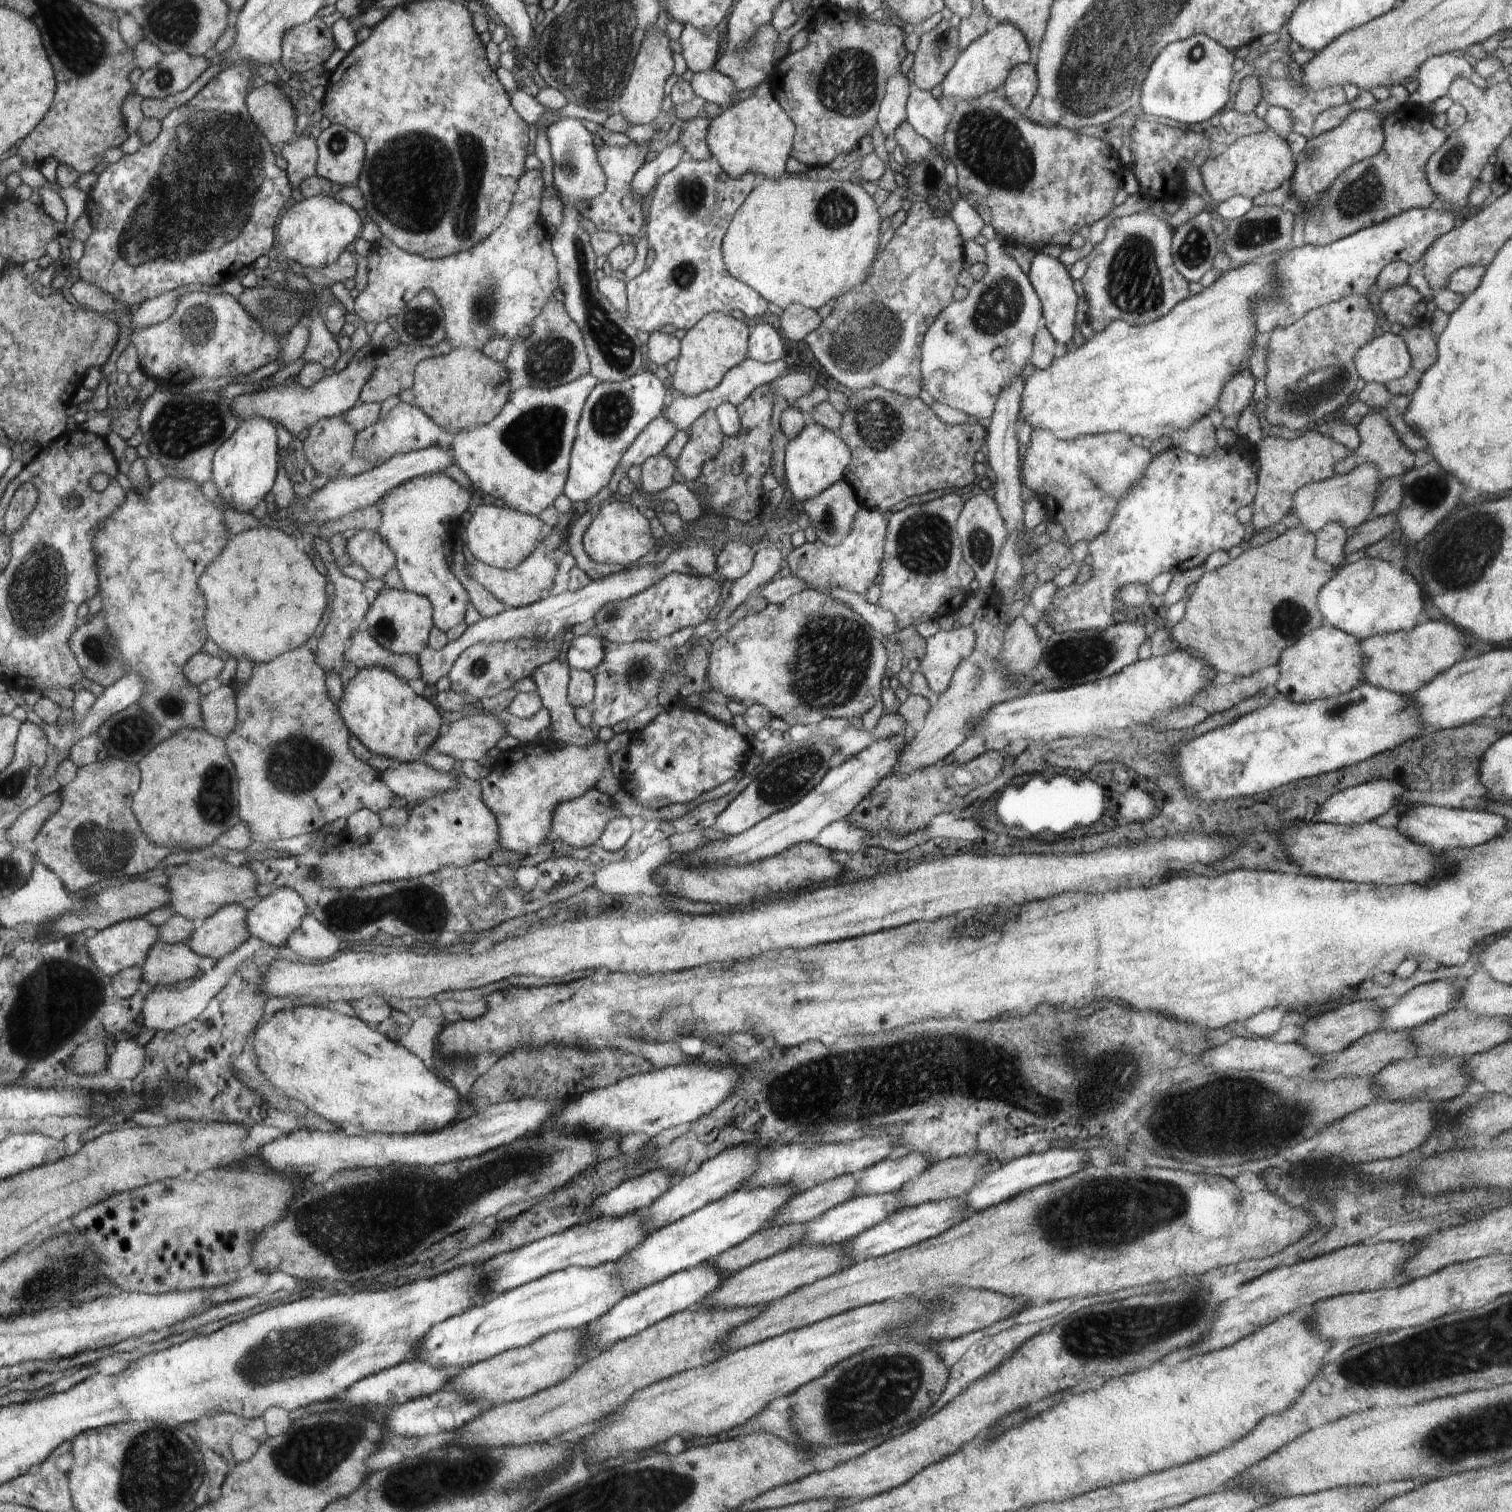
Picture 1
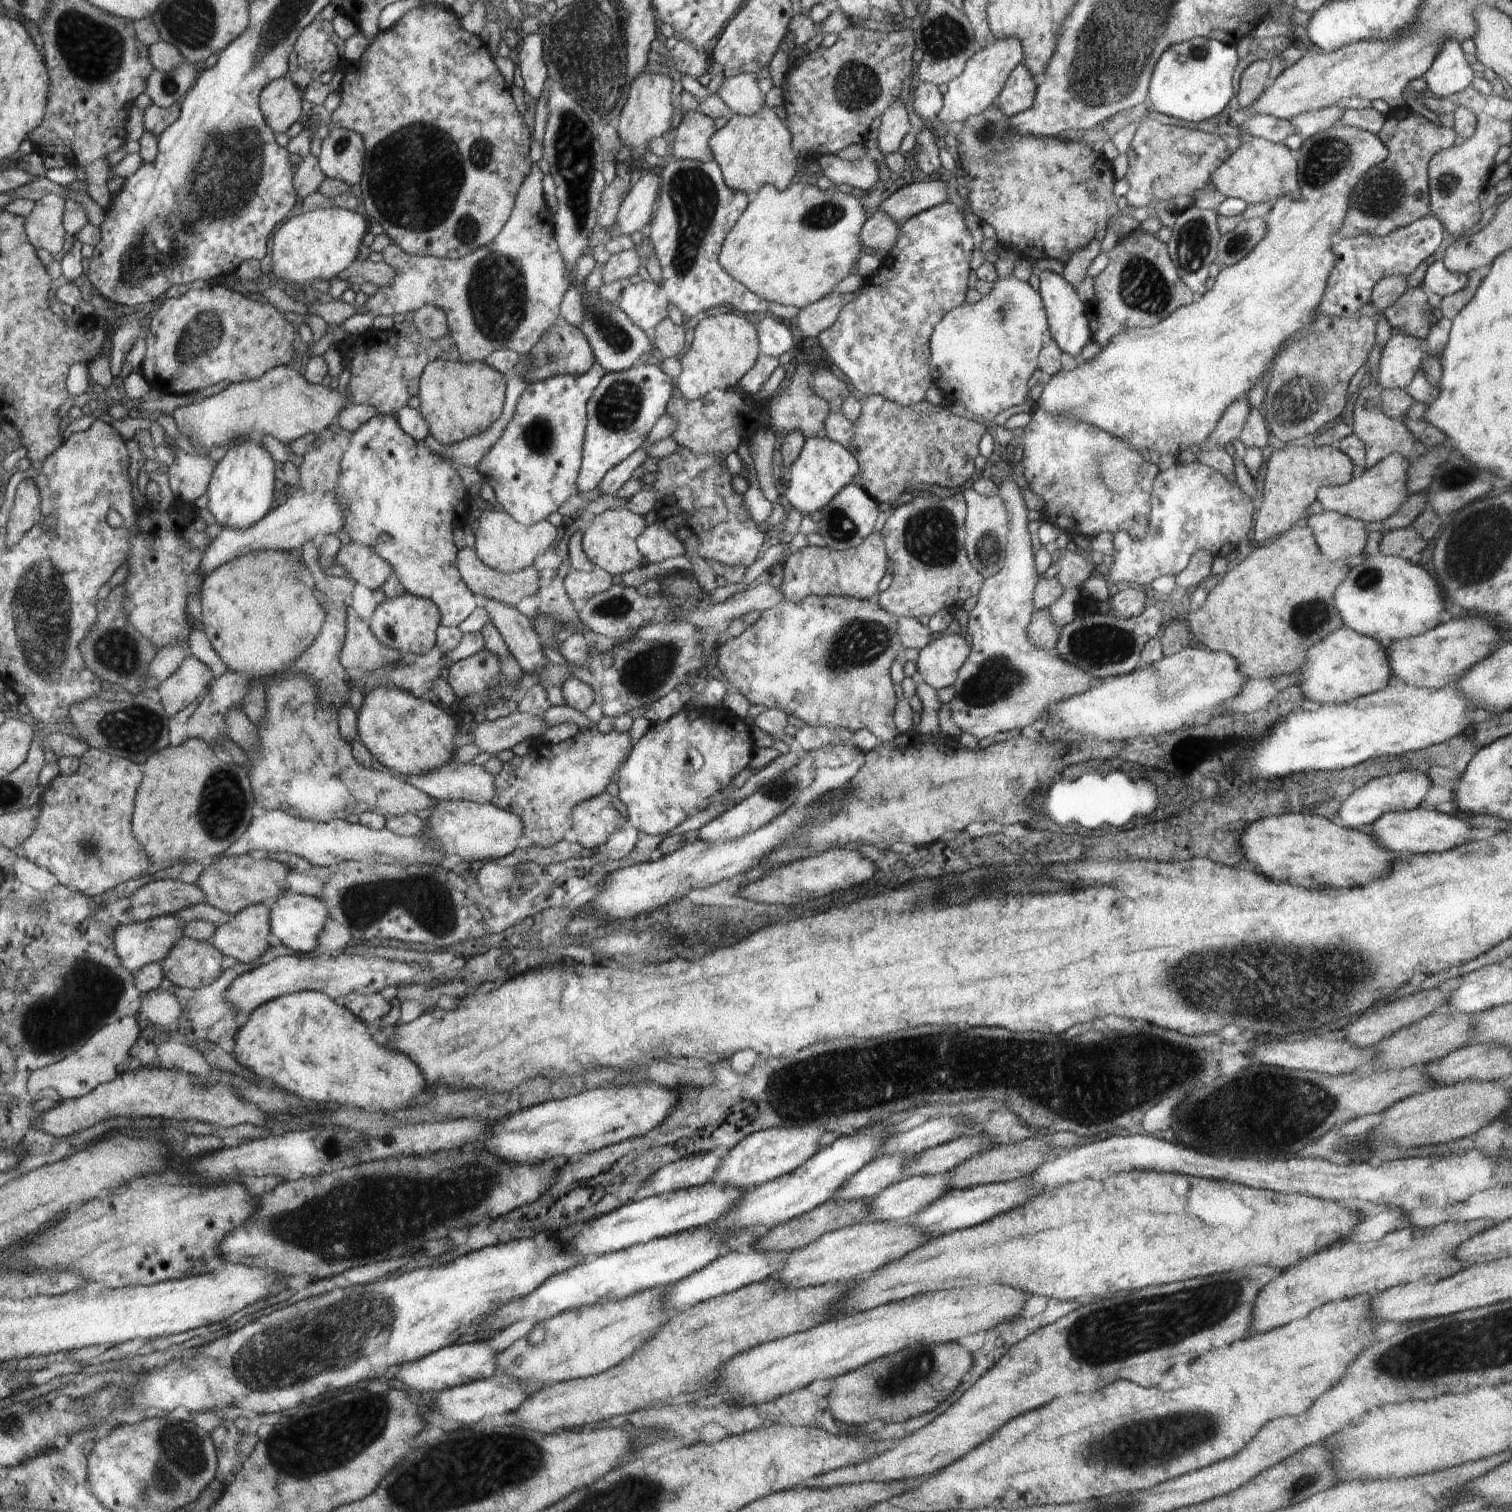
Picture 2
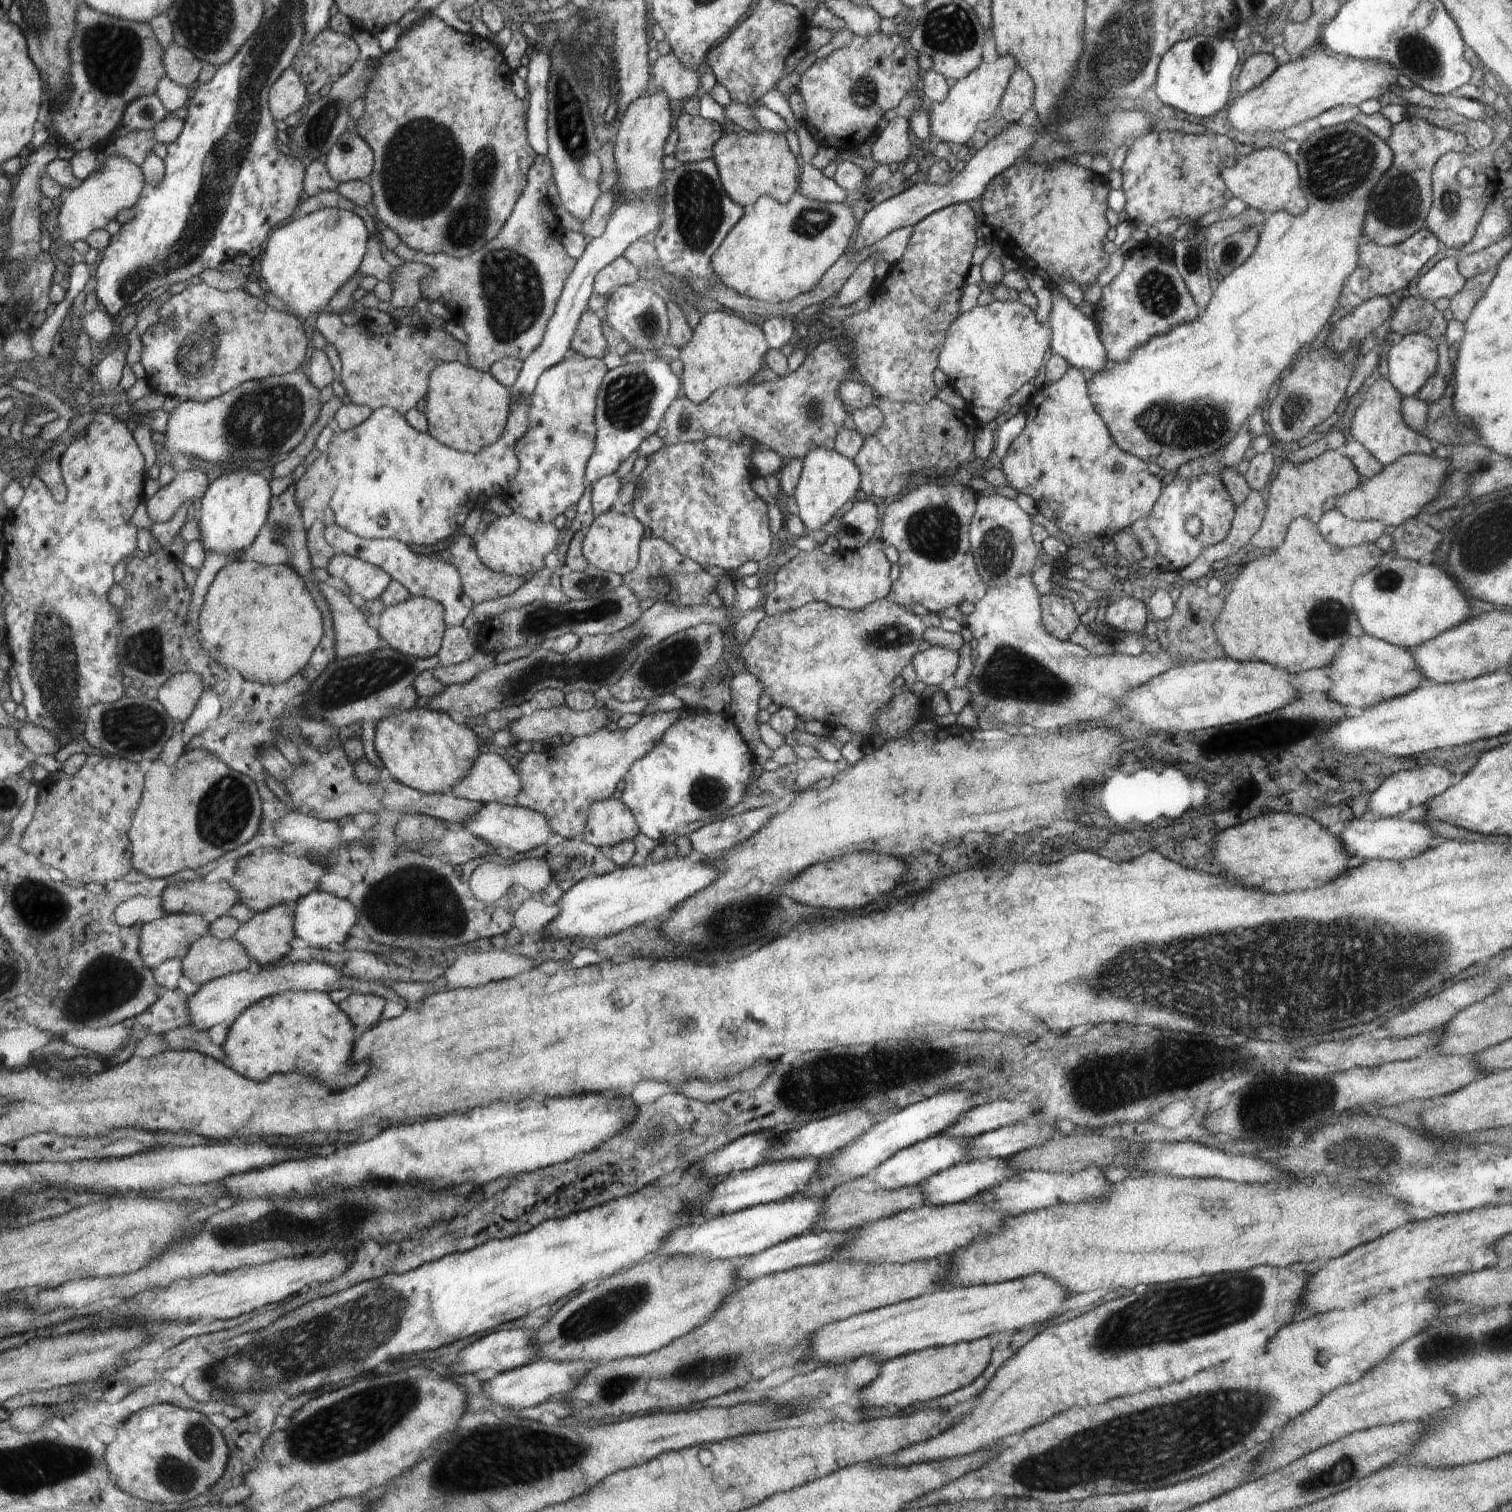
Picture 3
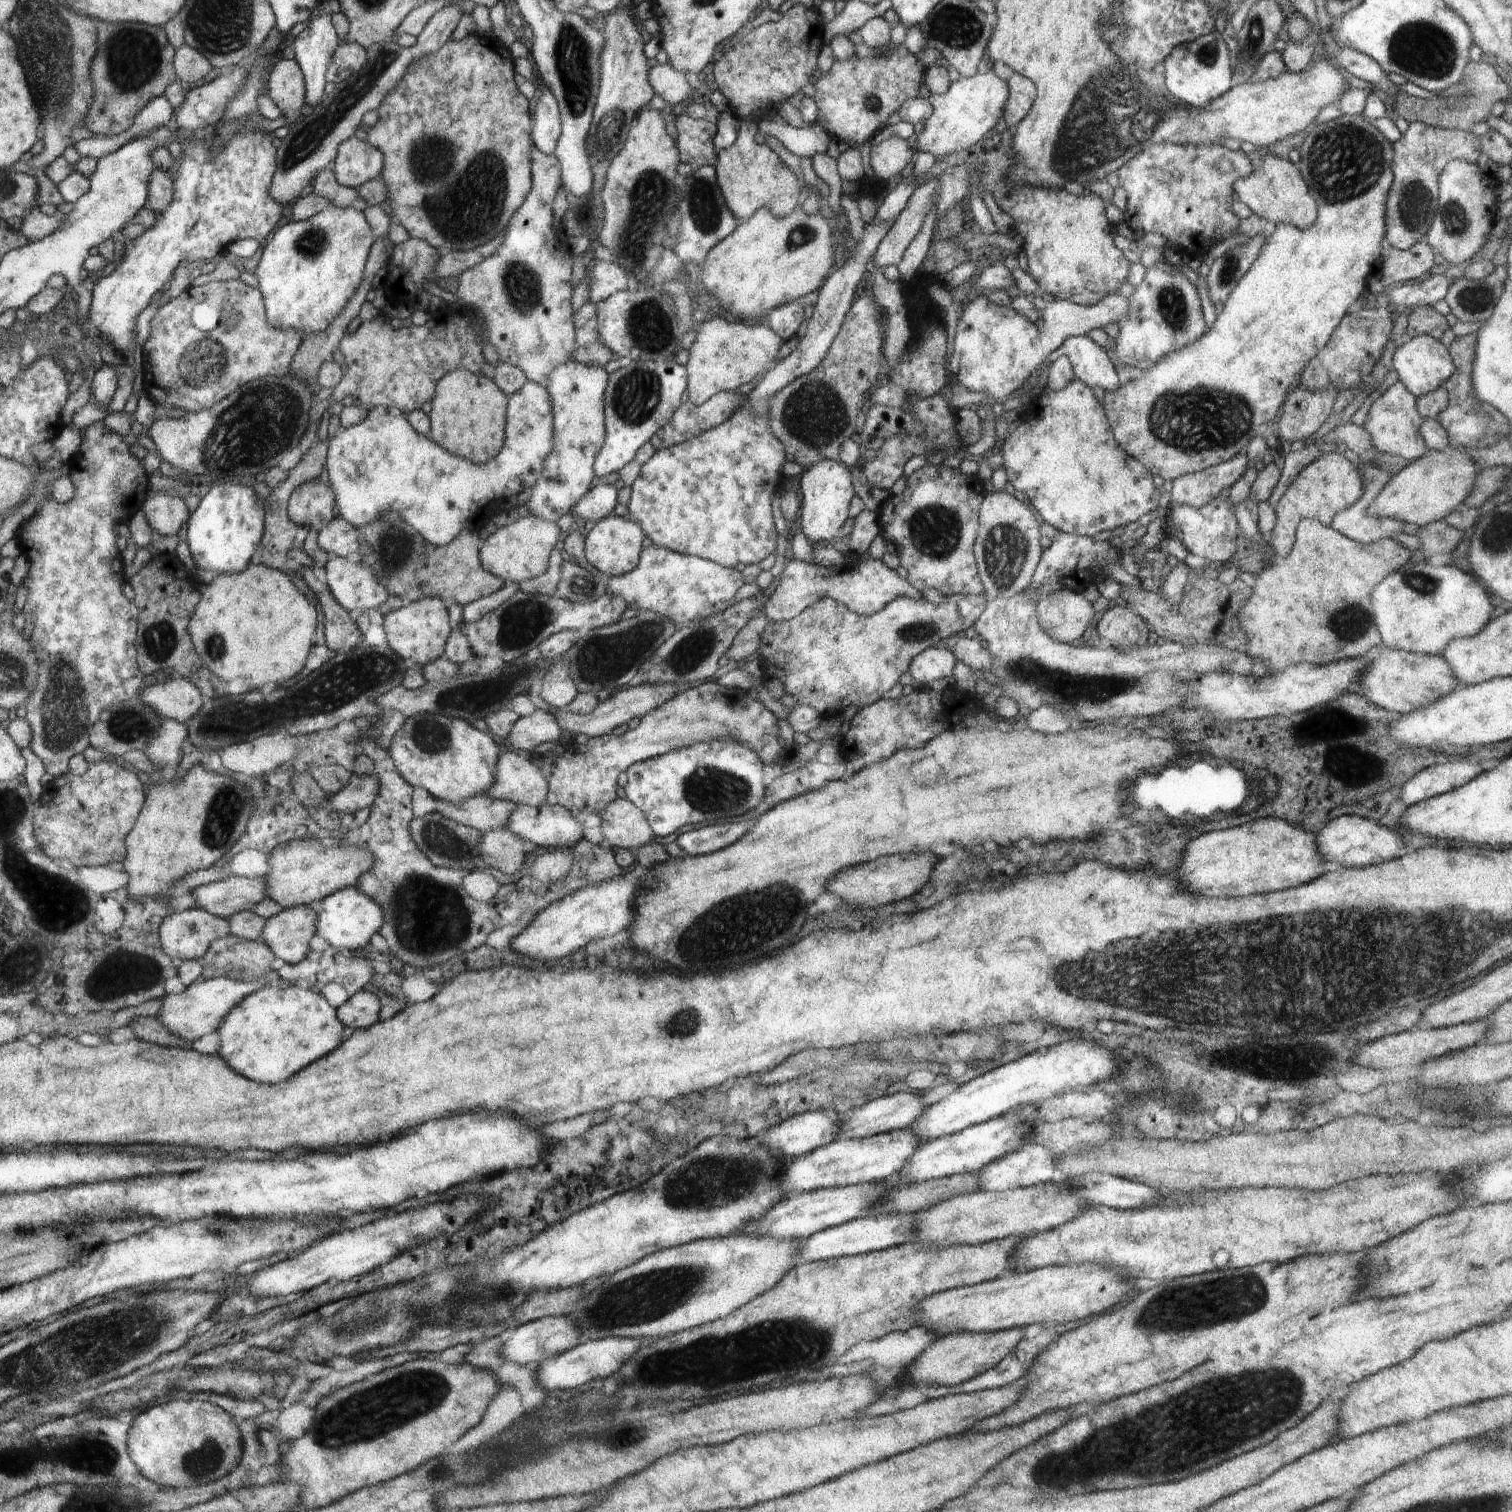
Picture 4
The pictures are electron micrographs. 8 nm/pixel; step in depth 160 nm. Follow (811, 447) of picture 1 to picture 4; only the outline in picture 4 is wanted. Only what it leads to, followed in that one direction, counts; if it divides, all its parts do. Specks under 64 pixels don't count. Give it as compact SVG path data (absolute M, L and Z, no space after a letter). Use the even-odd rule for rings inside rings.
M822 459L814 466L806 468L802 476L798 478L799 487L802 490L802 504L799 512L797 528L813 545L827 544L838 532L842 530L844 522L848 520L848 506L854 496L852 480L842 462L835 463L828 459Z

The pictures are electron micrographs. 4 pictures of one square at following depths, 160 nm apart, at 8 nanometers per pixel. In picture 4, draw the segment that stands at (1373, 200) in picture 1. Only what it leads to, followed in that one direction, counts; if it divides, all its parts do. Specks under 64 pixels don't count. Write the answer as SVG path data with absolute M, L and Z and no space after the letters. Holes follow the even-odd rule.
M1416 121L1409 124L1406 133L1393 144L1393 149L1393 185L1387 196L1385 210L1385 243L1400 250L1408 250L1431 227L1437 208L1440 173L1449 160L1476 163L1482 154L1481 138L1471 132L1431 127Z

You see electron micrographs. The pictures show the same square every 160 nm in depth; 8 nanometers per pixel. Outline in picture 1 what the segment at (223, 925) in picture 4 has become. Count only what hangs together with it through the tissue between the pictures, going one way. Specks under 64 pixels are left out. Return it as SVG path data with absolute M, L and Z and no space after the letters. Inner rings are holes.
M140 917L115 924L103 931L92 933L88 946L96 964L99 964L99 967L104 969L104 972L107 972L109 975L119 975L132 967L142 968L153 945L158 941L158 926Z

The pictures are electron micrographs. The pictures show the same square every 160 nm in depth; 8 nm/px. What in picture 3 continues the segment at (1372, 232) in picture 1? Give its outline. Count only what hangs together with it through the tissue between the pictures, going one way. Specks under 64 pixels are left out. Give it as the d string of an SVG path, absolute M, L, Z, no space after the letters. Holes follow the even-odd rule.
M1426 227L1418 229L1404 242L1385 247L1375 242L1363 240L1359 246L1359 263L1356 270L1344 281L1339 296L1339 308L1360 306L1374 297L1388 297L1406 288L1420 272L1420 268L1438 252L1439 240Z

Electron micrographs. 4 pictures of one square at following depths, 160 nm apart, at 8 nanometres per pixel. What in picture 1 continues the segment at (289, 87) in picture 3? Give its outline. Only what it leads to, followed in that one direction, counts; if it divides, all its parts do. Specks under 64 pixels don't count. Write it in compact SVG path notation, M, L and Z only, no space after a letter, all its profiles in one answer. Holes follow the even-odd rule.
M267 83L250 91L247 96L248 110L257 128L272 144L294 141L296 124L294 108L286 98L286 92L279 83Z

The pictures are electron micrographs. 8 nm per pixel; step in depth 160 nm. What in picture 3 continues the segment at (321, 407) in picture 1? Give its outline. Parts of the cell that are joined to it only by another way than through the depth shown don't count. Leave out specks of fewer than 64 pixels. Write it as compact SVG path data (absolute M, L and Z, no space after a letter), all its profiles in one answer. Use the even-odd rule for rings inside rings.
M302 371L251 380L216 399L203 403L188 400L177 405L169 414L164 449L169 454L244 469L246 458L264 462L272 454L288 454L296 448L304 432L318 418L320 407L319 390L308 382ZM246 430L248 442L230 442L240 438Z

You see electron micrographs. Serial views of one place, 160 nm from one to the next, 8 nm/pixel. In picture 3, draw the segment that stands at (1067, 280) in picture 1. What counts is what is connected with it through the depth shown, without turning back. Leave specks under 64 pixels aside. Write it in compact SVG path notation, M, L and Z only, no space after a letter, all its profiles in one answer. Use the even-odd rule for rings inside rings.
M1052 290L1052 309L1048 322L1052 323L1052 352L1054 355L1064 357L1064 360L1076 369L1084 368L1095 374L1108 372L1106 367L1107 352L1103 342L1100 342L1096 325L1086 315L1067 299L1059 296L1059 290Z

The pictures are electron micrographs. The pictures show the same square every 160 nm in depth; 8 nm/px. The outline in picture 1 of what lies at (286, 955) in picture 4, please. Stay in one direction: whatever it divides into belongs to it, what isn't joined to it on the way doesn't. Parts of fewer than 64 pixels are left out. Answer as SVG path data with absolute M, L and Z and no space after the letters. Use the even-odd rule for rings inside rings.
M231 905L215 912L198 923L186 944L202 957L215 958L232 955L248 939L248 912L242 905Z

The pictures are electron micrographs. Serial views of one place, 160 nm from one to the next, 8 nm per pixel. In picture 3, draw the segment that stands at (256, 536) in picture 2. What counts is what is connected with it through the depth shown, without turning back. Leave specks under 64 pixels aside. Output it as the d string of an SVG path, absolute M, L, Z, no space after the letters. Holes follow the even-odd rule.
M206 551L206 558L202 563L200 568L200 572L198 574L198 578L191 588L193 592L192 596L192 604L191 614L189 615L189 621L193 627L198 626L199 620L199 610L201 609L201 604L204 602L204 597L210 583L214 580L216 573L225 565L228 564L230 561L234 561L240 556L234 555L225 555L222 553L211 553L210 551Z

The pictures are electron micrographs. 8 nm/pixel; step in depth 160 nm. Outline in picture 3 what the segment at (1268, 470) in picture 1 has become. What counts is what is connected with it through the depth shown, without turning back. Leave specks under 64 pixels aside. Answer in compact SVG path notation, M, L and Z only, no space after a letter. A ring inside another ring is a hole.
M1326 451L1299 465L1286 460L1270 484L1266 501L1267 511L1262 526L1250 541L1258 548L1277 549L1284 542L1292 520L1306 517L1316 525L1324 514L1322 506L1330 496L1341 497L1358 488L1360 482L1359 472L1342 451Z

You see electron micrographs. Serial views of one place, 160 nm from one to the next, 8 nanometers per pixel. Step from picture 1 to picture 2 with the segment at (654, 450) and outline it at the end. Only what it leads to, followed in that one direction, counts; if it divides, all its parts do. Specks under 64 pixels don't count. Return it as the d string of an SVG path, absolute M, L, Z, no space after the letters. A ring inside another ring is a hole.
M644 440L644 444L638 448L635 452L632 452L631 456L628 456L623 463L616 464L611 471L604 476L604 480L600 483L601 495L615 495L618 490L625 484L631 477L636 468L640 467L642 462L646 460L647 450L650 447L650 442Z

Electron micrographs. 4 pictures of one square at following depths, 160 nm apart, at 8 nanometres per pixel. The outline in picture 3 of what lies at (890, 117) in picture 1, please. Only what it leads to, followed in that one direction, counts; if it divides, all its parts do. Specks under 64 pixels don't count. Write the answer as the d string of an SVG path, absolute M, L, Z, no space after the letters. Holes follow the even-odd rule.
M896 117L888 121L884 130L874 138L874 142L861 147L860 156L872 158L876 164L899 164L904 162L910 154L910 140L908 140L909 120Z

